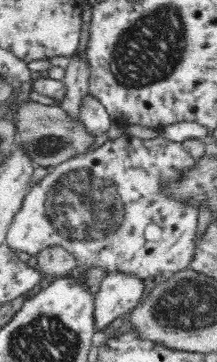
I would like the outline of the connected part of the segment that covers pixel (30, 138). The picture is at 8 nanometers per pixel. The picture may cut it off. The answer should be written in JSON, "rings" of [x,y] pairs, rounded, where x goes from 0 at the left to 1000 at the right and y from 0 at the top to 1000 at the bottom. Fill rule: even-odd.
{"rings":[[[101,285],[74,307],[74,351],[83,351],[83,395],[120,406],[157,461],[258,461],[267,450],[323,445],[359,428],[396,428],[396,417],[433,401],[433,373],[396,362],[369,323],[332,323],[323,307],[258,296],[258,290],[194,290],[194,285]]]}

